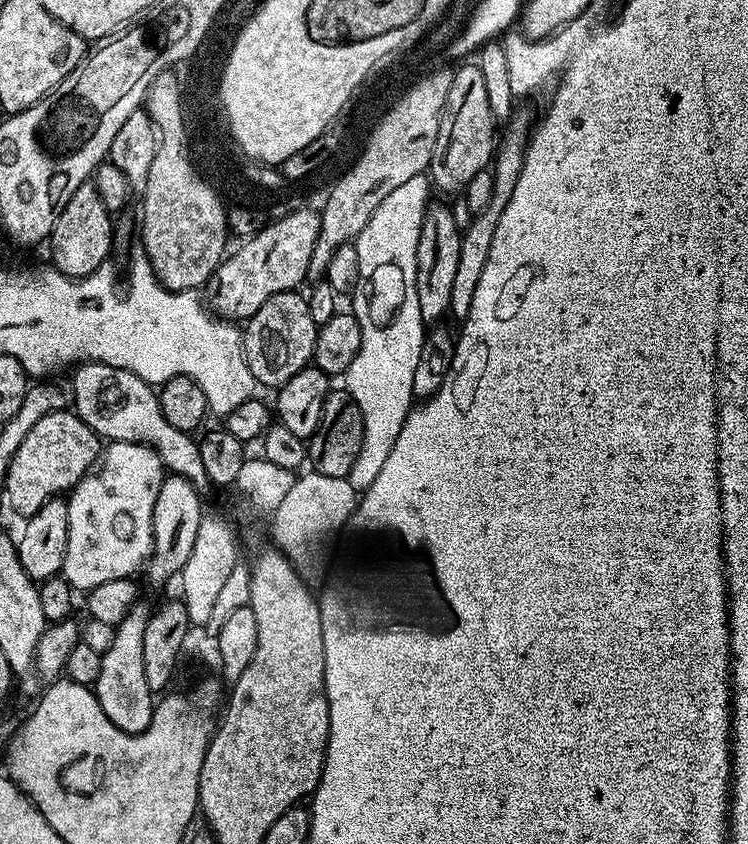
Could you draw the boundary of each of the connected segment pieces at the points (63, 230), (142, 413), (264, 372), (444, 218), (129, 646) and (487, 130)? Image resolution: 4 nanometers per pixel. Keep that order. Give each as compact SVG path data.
M95 183L78 186L78 190L70 194L70 202L62 206L62 214L58 214L54 222L51 244L51 267L59 270L63 276L88 276L109 259L108 255L111 254L112 248L114 249L114 216L106 210Z
M80 362L71 372L70 400L74 411L97 436L108 442L117 440L150 446L171 475L186 478L198 490L209 487L199 443L189 433L177 430L166 422L166 418L162 418L160 398L153 385L147 384L130 370L109 364Z
M299 291L283 292L274 294L274 298L266 298L262 306L258 306L256 313L243 325L242 335L244 338L244 357L246 366L250 366L250 374L256 379L257 385L264 384L269 390L281 388L298 370L309 367L312 364L314 354L314 342L316 341L316 329L318 325L314 318L310 318L310 306L303 295L299 296Z
M431 203L424 213L421 234L418 240L415 278L416 296L420 306L420 316L425 325L439 323L449 313L452 298L452 283L458 267L462 230L454 222L451 209L444 203Z
M137 606L122 618L122 622L115 625L116 633L114 642L110 642L110 648L102 653L102 670L98 670L98 678L94 685L96 701L106 710L106 718L118 726L123 732L141 732L150 726L152 710L154 707L154 693L150 686L146 686L146 670L142 667L142 634L146 634L146 622L148 621L149 609Z
M466 62L459 66L462 67L456 68L453 73L453 82L448 92L443 114L441 114L441 122L438 126L438 142L434 142L434 154L430 165L431 187L435 191L437 188L440 192L448 192L447 194L463 193L464 187L470 182L470 178L474 178L474 174L478 174L478 170L488 168L493 163L493 155L498 145L498 133L496 134L498 123L491 114L482 70L474 62Z

